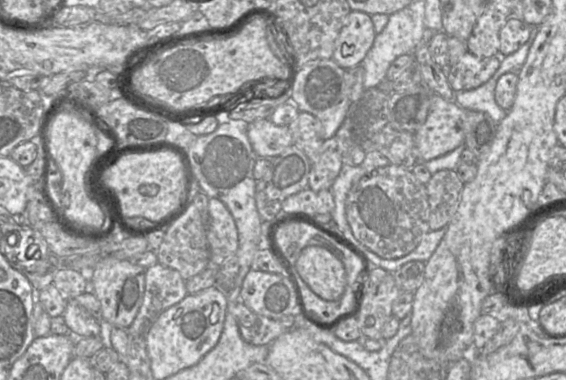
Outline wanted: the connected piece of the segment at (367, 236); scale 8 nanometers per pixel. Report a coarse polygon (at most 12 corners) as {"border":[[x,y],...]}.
{"border":[[411,169],[355,182],[345,213],[354,237],[384,259],[430,231],[426,185]]}

